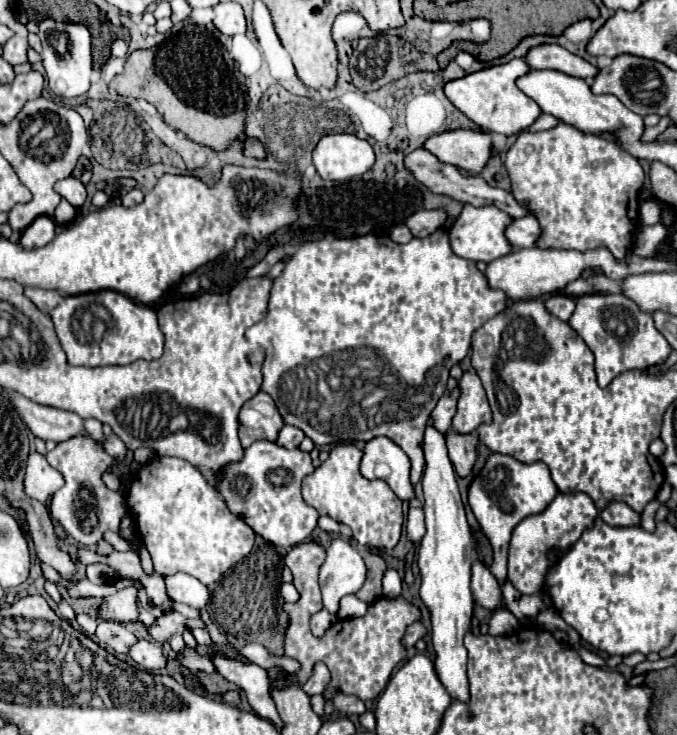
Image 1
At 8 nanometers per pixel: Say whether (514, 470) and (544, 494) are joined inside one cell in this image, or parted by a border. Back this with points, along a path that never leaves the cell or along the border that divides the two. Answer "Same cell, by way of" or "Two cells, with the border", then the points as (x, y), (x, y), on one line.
Same cell, by way of (541, 485)

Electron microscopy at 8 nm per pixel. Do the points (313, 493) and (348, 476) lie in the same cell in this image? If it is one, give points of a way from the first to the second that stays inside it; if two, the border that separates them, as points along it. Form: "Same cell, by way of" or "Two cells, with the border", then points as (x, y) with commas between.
Same cell, by way of (330, 487)

